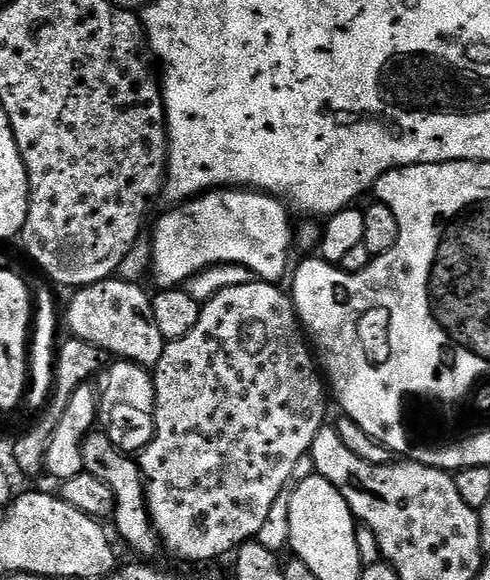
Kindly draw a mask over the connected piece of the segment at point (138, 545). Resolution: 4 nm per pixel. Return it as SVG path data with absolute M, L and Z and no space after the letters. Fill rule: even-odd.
M91 433L81 444L81 465L84 474L99 477L99 481L111 485L111 493L115 493L117 502L117 512L113 515L112 522L117 523L117 531L121 534L122 541L131 550L138 551L141 554L138 556L149 561L156 560L153 558L159 552L159 540L149 516L149 509L145 506L145 481L141 477L138 460L117 450L117 446L104 434Z

